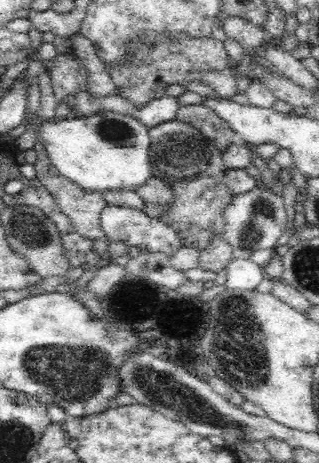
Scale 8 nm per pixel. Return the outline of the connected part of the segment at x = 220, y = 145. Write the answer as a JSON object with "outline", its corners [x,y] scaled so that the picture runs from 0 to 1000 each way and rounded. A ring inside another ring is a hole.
{"outline":[[[633,225],[580,227],[555,235],[549,259],[596,268],[643,292],[699,330],[724,315],[752,307],[746,287],[721,268],[699,259],[671,235],[649,233]]]}

